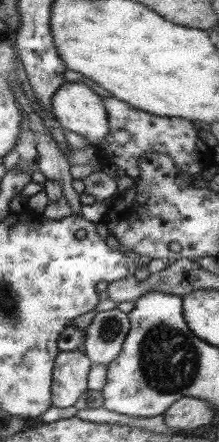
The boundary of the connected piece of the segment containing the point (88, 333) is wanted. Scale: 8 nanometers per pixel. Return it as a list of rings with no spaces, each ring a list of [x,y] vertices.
[[[117,307],[96,312],[83,331],[84,356],[90,364],[107,366],[113,358],[117,358],[129,327],[127,313]]]

